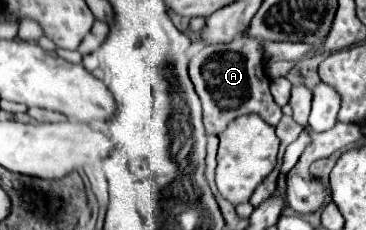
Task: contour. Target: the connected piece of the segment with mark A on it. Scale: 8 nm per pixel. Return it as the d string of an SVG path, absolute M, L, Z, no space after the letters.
M238 36L238 40L226 44L208 44L190 58L188 72L196 94L202 100L206 134L220 136L226 126L242 114L258 114L270 126L280 122L282 110L270 94L270 80L264 70L264 48L260 40Z

